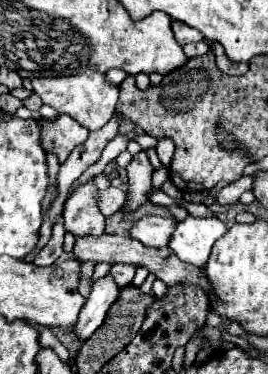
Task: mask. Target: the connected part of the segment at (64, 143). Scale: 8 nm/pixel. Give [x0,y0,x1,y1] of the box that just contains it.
[41,115,89,163]

